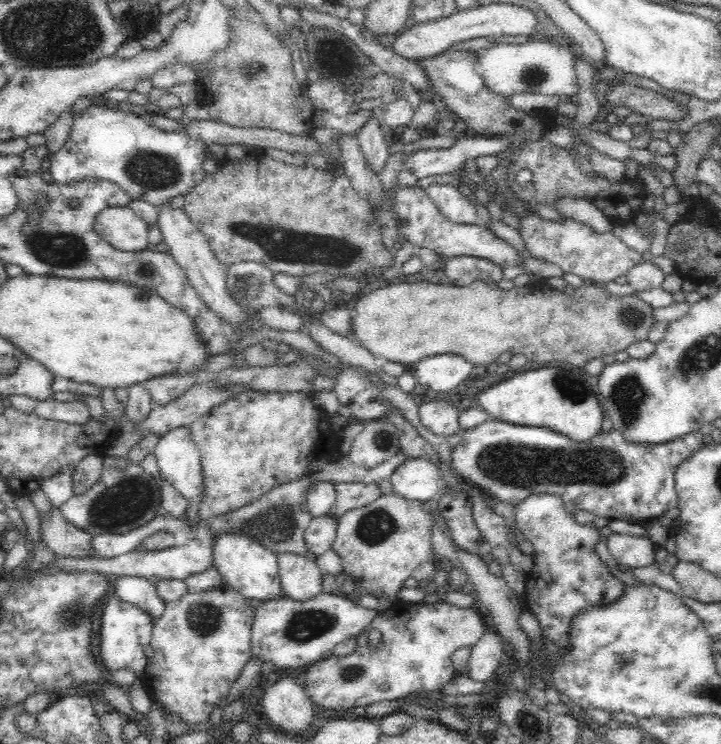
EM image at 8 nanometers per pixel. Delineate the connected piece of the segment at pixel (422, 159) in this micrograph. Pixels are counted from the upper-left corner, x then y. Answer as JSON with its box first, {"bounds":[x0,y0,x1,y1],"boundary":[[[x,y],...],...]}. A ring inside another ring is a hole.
{"bounds":[398,136,510,186],"boundary":[[[479,136],[477,138],[461,138],[456,140],[456,144],[452,148],[446,150],[420,150],[410,155],[410,158],[404,163],[402,172],[398,174],[398,183],[404,186],[416,185],[420,178],[432,176],[433,174],[446,174],[455,171],[458,168],[463,168],[463,162],[468,159],[476,159],[478,156],[494,156],[498,152],[506,152],[510,142],[508,136]]]}

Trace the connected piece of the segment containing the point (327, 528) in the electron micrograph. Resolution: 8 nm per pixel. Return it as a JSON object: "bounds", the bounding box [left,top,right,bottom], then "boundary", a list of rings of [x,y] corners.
{"bounds":[303,514,337,558],"boundary":[[[332,514],[317,520],[312,519],[303,536],[306,551],[318,558],[331,550],[337,524],[337,518]]]}

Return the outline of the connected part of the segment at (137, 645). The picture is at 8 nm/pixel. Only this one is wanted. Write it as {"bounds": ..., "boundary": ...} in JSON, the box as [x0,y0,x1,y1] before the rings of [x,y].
{"bounds":[98,595,155,677],"boundary":[[[111,595],[102,608],[100,614],[100,630],[98,630],[98,656],[102,660],[102,665],[106,670],[124,670],[128,669],[133,672],[136,677],[146,674],[148,668],[146,654],[144,648],[151,643],[153,637],[153,629],[155,626],[155,619],[146,611],[124,602],[116,595]]]}

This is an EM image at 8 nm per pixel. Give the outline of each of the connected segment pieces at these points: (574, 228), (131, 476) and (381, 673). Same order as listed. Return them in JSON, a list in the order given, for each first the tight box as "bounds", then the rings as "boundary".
[{"bounds":[520,216,643,285],"boundary":[[[528,216],[520,218],[521,237],[526,243],[528,254],[532,258],[556,264],[566,274],[576,274],[586,283],[604,285],[618,276],[626,275],[630,268],[643,260],[635,250],[630,250],[611,232],[596,235],[583,223],[566,218],[565,223],[546,221],[542,217]]]},{"bounds":[60,456,161,535],"boundary":[[[106,456],[104,458],[102,479],[89,492],[80,497],[72,496],[71,500],[60,508],[69,522],[91,535],[126,534],[152,523],[158,517],[158,512],[161,510],[161,502],[160,479],[150,473],[146,473],[140,464],[133,463],[125,456]]]},{"bounds":[302,600,487,710],"boundary":[[[398,600],[382,614],[379,614],[379,616],[372,622],[372,625],[370,626],[370,629],[375,629],[380,632],[381,639],[377,645],[372,645],[372,643],[370,643],[370,639],[368,639],[368,636],[358,636],[356,638],[356,648],[352,654],[348,654],[344,657],[336,657],[335,655],[331,654],[325,659],[315,662],[314,666],[310,666],[310,668],[308,668],[308,672],[304,674],[306,679],[302,685],[304,685],[306,693],[310,695],[310,699],[312,699],[314,704],[319,704],[324,708],[328,708],[328,710],[334,710],[334,708],[337,708],[338,710],[344,708],[344,710],[346,710],[346,708],[352,708],[352,706],[360,706],[360,708],[362,708],[362,706],[374,704],[374,702],[378,702],[379,700],[396,700],[398,698],[404,698],[407,694],[410,694],[410,692],[429,693],[434,692],[434,690],[442,691],[442,688],[444,688],[444,686],[446,686],[446,684],[448,684],[448,682],[450,682],[450,680],[452,680],[452,678],[458,674],[452,665],[452,661],[450,661],[452,660],[452,654],[454,654],[458,648],[471,648],[474,646],[478,640],[482,638],[482,635],[484,635],[486,625],[487,622],[483,619],[483,616],[480,616],[476,609],[473,608],[460,608],[452,603],[444,602],[443,600],[439,600],[438,602],[432,604],[425,602],[402,602]]]}]

